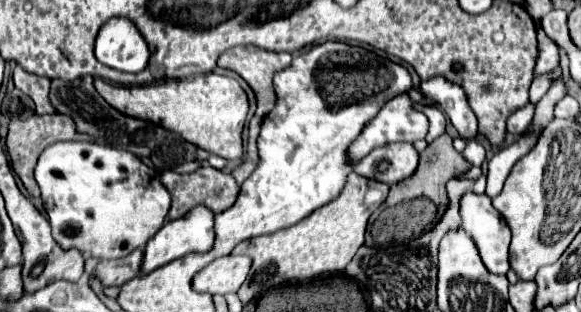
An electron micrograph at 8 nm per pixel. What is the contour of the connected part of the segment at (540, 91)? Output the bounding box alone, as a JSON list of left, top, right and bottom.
[530,71,560,103]

